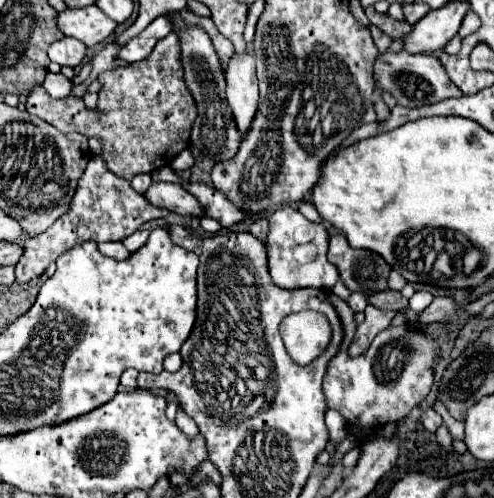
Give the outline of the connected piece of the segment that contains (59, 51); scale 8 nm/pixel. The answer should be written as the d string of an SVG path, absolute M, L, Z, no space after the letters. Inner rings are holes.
M61 38L49 46L49 58L59 66L77 68L85 60L85 56L87 56L87 46L75 38Z

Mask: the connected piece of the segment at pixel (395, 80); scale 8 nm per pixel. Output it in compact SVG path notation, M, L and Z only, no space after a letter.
M405 50L397 52L397 54L385 52L385 54L377 56L373 72L375 72L377 84L383 90L387 90L389 94L393 94L397 98L397 102L407 108L423 108L423 106L429 106L429 104L435 104L435 102L441 102L447 98L463 96L463 92L447 76L439 58L435 58L431 54L409 56Z

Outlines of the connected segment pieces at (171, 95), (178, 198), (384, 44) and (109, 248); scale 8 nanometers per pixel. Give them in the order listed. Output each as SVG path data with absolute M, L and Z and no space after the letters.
M171 32L157 42L145 60L100 74L98 79L103 84L95 112L91 112L81 98L69 96L55 100L45 94L41 86L29 94L27 112L41 116L59 132L79 132L87 138L99 138L103 143L101 157L115 176L131 180L141 172L169 166L181 150L189 148L191 126L197 118L193 98L183 84L179 54L177 34Z
M151 184L151 188L145 192L145 198L157 204L157 208L167 208L177 214L191 214L195 218L203 218L203 206L179 184Z
M371 26L371 36L373 36L373 42L375 42L375 46L377 46L377 50L379 50L379 52L385 52L385 50L389 48L391 38L389 38L389 36L385 36L385 34L381 34L381 30L379 30L379 28L373 28L373 26Z
M103 242L99 244L99 250L109 256L109 258L115 258L115 260L125 260L131 252L121 244L121 242Z

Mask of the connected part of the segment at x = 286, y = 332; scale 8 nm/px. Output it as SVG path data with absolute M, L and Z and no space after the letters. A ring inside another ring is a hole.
M301 310L281 320L279 334L291 360L297 366L307 366L325 352L333 332L329 320L323 314Z

